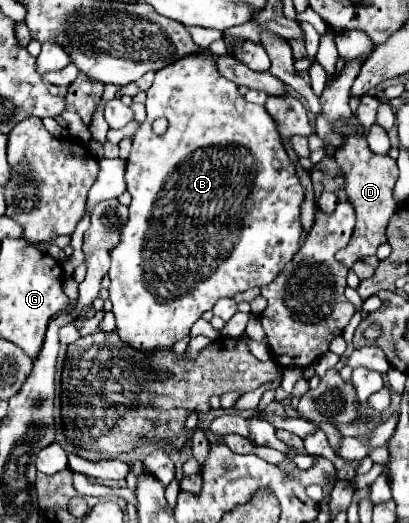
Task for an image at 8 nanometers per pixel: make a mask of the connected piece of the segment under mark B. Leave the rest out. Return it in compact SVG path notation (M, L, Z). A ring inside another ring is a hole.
M201 49L199 53L191 53L181 57L179 61L159 69L155 73L155 81L147 91L147 119L141 123L137 135L133 137L133 149L127 159L127 191L131 193L133 201L129 205L129 219L121 233L121 243L111 253L111 285L109 285L109 299L113 303L113 315L117 319L115 333L123 343L127 343L131 349L141 351L145 355L151 355L159 349L169 349L179 339L189 337L191 325L201 317L201 313L209 311L219 297L233 297L237 291L245 291L249 287L261 287L271 283L283 267L297 255L301 249L301 223L299 223L299 205L305 199L305 189L301 187L295 167L289 161L285 147L281 143L281 137L277 133L275 121L269 117L265 107L259 107L255 103L243 101L243 95L239 95L237 85L223 77L217 71L217 63L211 55L211 49ZM165 117L169 121L169 127L165 135L155 135L151 129L153 119Z

